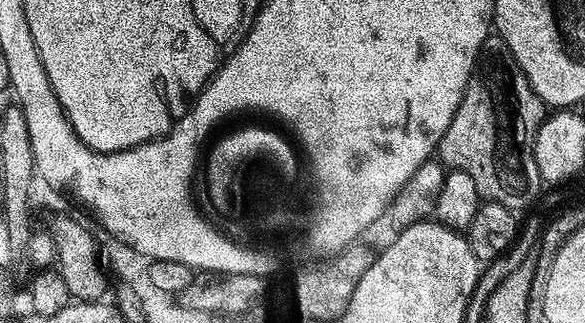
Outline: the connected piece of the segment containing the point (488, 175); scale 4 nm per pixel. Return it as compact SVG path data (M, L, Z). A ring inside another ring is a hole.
M488 34L465 86L465 94L457 106L457 114L453 114L453 122L449 122L449 130L445 130L441 138L437 149L438 159L448 169L469 174L484 201L512 210L527 208L538 198L541 189L535 161L535 135L544 119L543 99L535 93L533 86L529 86L529 78L525 78L521 66L517 66L509 46L505 46L497 34Z

